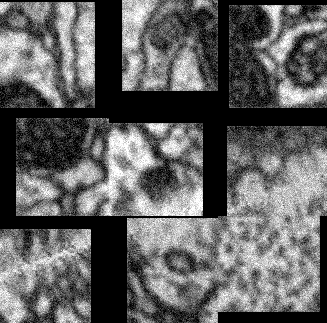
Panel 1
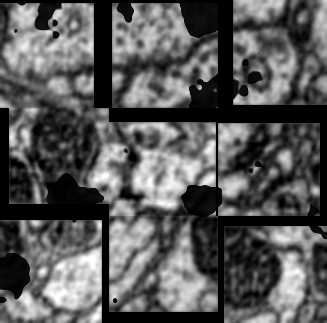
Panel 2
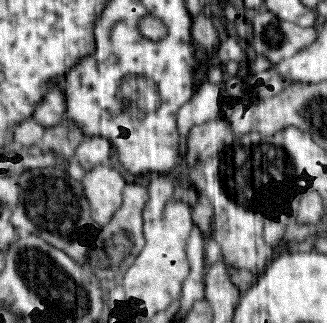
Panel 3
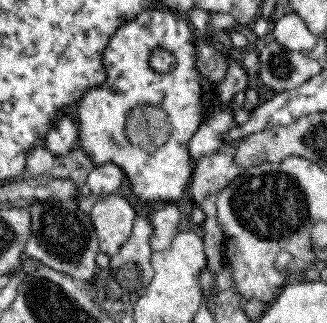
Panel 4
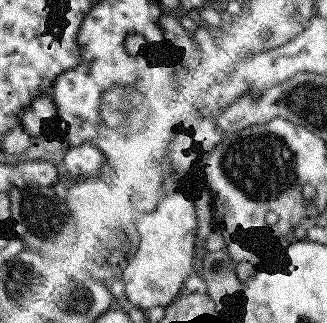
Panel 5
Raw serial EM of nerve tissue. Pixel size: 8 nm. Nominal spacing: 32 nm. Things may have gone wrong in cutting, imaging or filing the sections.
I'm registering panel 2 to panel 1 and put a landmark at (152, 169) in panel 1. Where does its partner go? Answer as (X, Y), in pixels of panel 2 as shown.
(145, 151)

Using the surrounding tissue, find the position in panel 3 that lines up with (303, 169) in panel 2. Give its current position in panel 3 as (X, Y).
(256, 47)

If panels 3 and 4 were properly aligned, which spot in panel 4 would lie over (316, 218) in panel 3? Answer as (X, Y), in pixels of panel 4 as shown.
(326, 248)

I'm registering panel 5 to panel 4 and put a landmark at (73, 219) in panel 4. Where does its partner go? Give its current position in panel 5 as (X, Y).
(50, 202)

